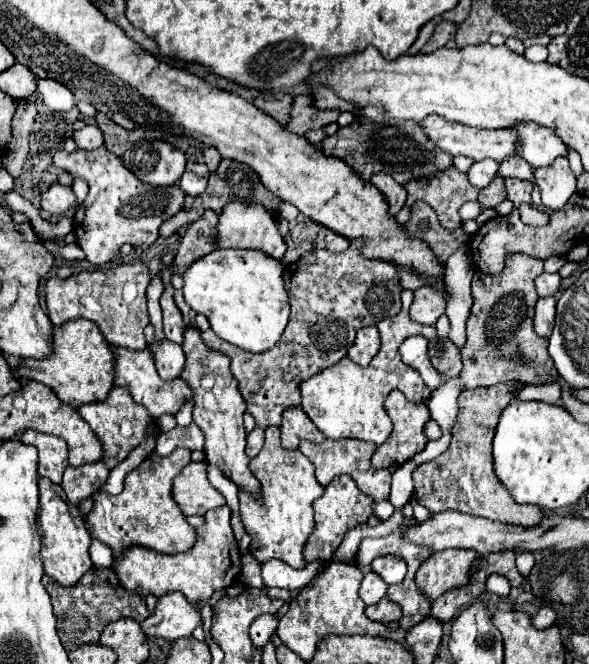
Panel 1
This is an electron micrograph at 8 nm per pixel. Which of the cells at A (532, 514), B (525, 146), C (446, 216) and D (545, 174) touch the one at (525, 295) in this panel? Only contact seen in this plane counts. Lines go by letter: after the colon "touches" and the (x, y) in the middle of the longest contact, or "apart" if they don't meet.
A: touches (488, 386)
B: apart
C: apart
D: apart

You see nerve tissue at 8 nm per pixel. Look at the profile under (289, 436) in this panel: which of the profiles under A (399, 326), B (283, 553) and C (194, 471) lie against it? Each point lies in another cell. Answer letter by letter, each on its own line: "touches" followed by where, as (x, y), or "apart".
A: touches (313, 422)
B: touches (283, 445)
C: apart

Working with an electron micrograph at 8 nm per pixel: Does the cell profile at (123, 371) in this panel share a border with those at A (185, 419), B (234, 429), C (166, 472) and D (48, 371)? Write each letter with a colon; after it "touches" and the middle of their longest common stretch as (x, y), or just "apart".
A: touches (182, 406)
B: touches (189, 384)
C: apart
D: touches (114, 366)

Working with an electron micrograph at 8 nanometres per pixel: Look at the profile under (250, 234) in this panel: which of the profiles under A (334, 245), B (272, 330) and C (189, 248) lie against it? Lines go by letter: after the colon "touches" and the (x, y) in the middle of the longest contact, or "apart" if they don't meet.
A: touches (285, 249)
B: touches (250, 248)
C: touches (216, 233)

